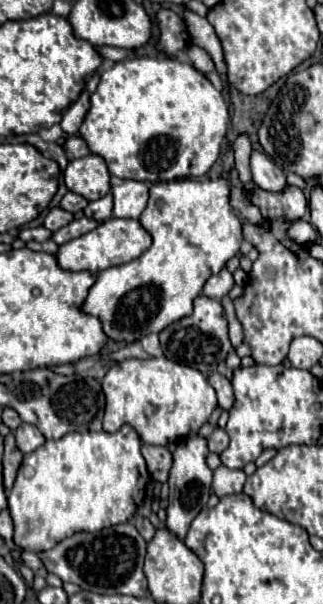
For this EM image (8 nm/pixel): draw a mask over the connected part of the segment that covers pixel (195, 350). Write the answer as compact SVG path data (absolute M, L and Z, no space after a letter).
M197 296L193 302L195 310L191 316L181 318L173 324L169 324L165 330L159 332L159 342L163 348L163 354L183 366L191 366L199 372L215 372L217 364L223 362L231 350L231 342L227 336L227 320L225 320L225 310L219 300L207 298L207 296Z

